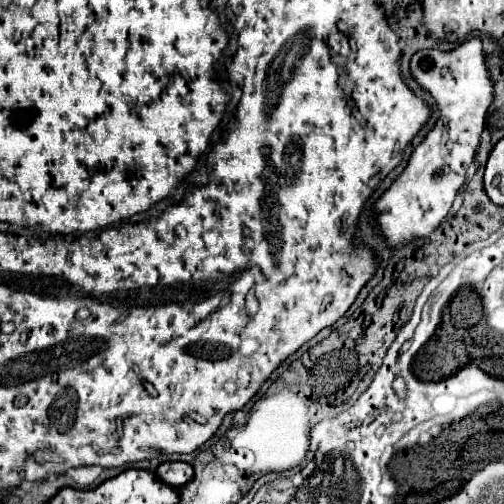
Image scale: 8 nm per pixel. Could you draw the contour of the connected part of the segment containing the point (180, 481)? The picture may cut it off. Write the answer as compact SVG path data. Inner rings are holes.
M163 463L157 469L157 477L173 487L183 487L193 479L193 467L189 463Z

